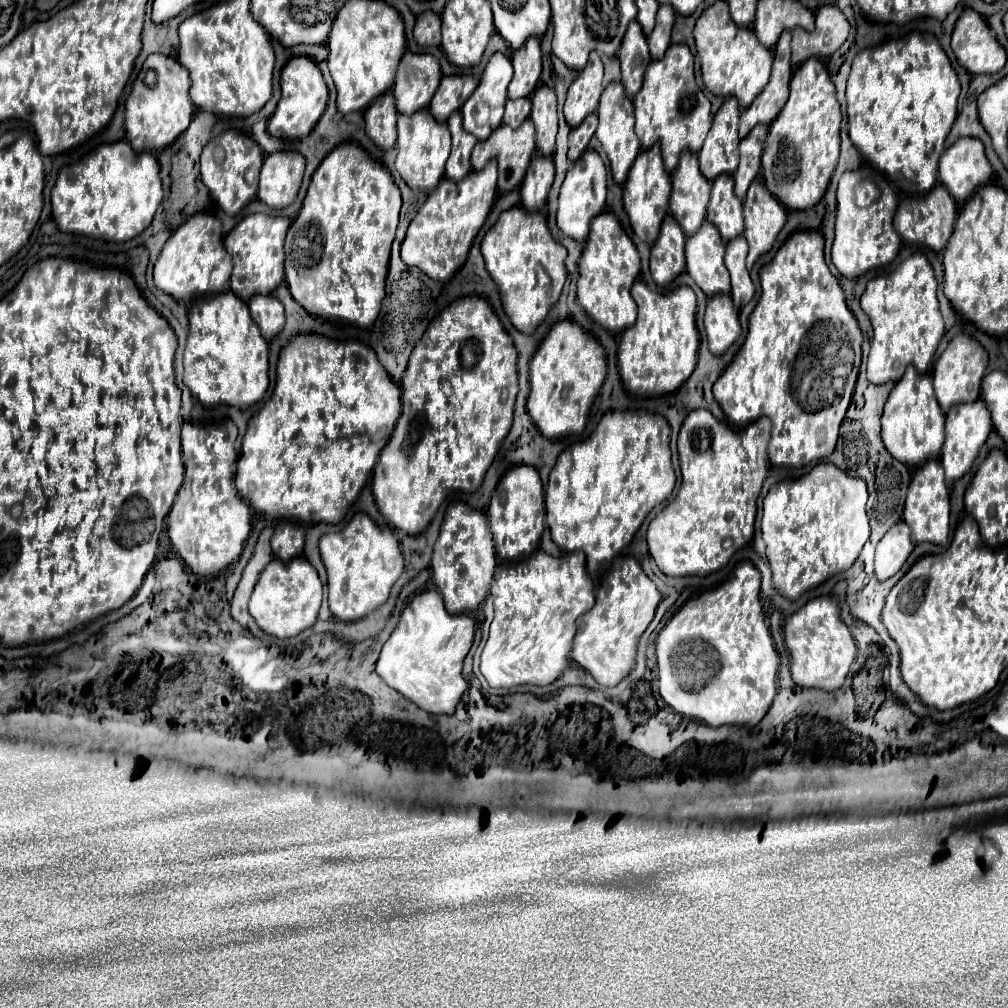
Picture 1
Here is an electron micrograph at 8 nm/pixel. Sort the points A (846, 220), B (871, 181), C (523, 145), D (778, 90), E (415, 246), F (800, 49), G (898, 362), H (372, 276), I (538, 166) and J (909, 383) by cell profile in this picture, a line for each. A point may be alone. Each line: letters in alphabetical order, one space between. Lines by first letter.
A B
C
D
E
F
G
H
I
J

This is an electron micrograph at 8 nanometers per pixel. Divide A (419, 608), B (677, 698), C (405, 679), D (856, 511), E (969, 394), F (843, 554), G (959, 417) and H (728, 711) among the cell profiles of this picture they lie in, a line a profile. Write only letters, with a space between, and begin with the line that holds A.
A C
B H
D F
E
G

